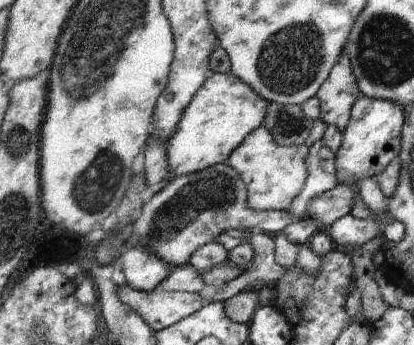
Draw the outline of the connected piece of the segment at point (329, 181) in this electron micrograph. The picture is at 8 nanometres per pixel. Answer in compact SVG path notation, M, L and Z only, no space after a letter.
M323 139L316 141L309 148L307 159L305 159L307 179L303 185L303 191L291 201L289 209L286 209L294 219L300 220L307 213L309 199L323 195L338 184L335 177L334 157L335 154L327 147Z

